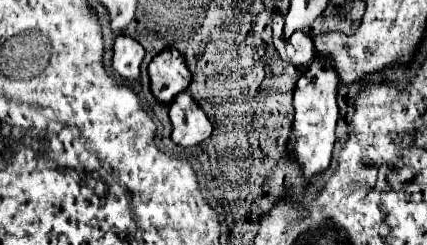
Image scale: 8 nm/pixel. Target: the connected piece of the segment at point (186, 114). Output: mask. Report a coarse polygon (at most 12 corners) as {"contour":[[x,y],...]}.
{"contour":[[187,91],[169,109],[177,145],[193,147],[213,125]]}

